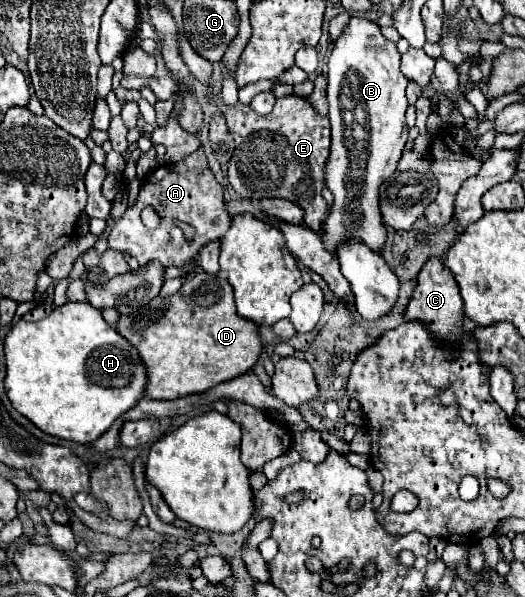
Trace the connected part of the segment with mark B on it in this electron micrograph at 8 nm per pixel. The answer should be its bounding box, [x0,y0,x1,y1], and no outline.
[322,18,408,252]

